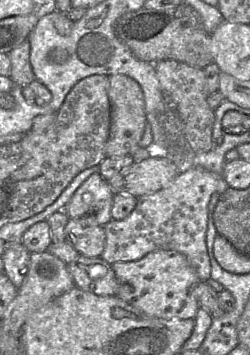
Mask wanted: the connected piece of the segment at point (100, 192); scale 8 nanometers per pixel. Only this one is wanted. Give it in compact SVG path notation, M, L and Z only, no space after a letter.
M95 172L77 188L63 210L69 218L92 215L98 225L105 226L112 219L114 195L100 172Z

